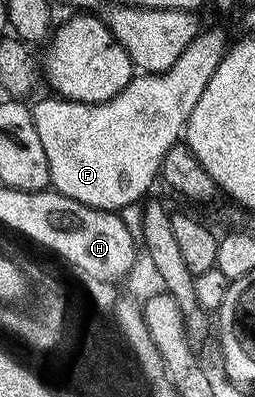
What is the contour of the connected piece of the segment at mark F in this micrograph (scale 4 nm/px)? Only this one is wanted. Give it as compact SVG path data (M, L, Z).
M221 27L202 29L167 71L134 75L129 84L108 101L87 104L50 96L33 102L30 105L30 116L47 156L46 171L52 189L95 209L119 212L128 205L138 203L150 188L153 178L155 180L158 177L167 149L180 139L187 118L199 100L199 95L206 89L211 74L225 56L228 46Z

